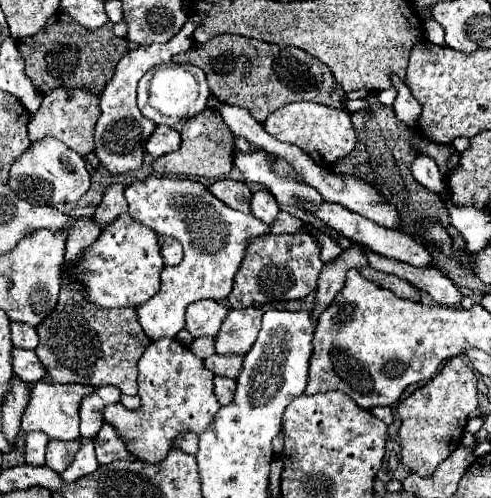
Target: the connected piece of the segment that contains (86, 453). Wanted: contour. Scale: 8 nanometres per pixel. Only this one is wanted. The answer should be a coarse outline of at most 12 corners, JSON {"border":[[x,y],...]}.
{"border":[[81,438],[81,450],[61,474],[75,482],[97,470],[93,440]]}

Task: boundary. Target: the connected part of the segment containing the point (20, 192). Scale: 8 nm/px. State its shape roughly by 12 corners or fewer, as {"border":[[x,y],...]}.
{"border":[[57,138],[35,142],[9,172],[35,206],[73,204],[85,160]]}

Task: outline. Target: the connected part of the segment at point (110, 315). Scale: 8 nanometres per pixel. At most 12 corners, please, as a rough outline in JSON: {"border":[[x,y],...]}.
{"border":[[63,282],[39,326],[53,384],[137,394],[149,338],[135,308],[97,308]]}

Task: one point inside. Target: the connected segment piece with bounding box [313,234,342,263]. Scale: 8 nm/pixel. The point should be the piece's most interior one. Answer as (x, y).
(329, 249)

